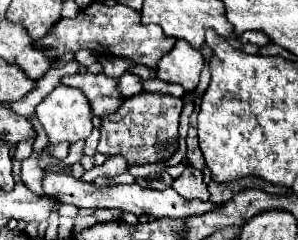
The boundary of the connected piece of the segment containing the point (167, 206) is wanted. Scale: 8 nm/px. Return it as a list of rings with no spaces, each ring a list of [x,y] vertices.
[[[46,173],[44,181],[42,181],[42,189],[46,195],[58,197],[62,203],[70,203],[76,207],[88,207],[88,209],[122,209],[122,211],[130,211],[134,215],[152,215],[152,217],[174,217],[174,219],[182,219],[182,217],[190,217],[194,213],[206,213],[218,205],[210,203],[210,201],[186,201],[182,199],[172,187],[168,187],[166,191],[156,191],[156,189],[144,189],[138,183],[134,185],[104,185],[104,187],[96,187],[94,183],[84,183],[68,173]]]

